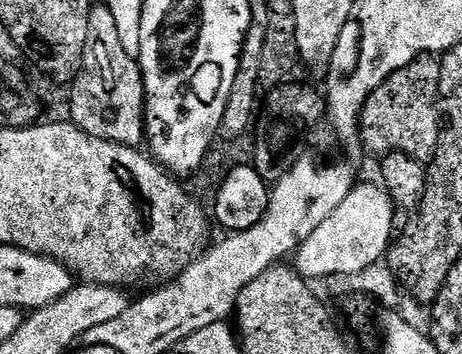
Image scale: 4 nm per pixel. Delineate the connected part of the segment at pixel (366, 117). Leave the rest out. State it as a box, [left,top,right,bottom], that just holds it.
[361,56,441,160]

